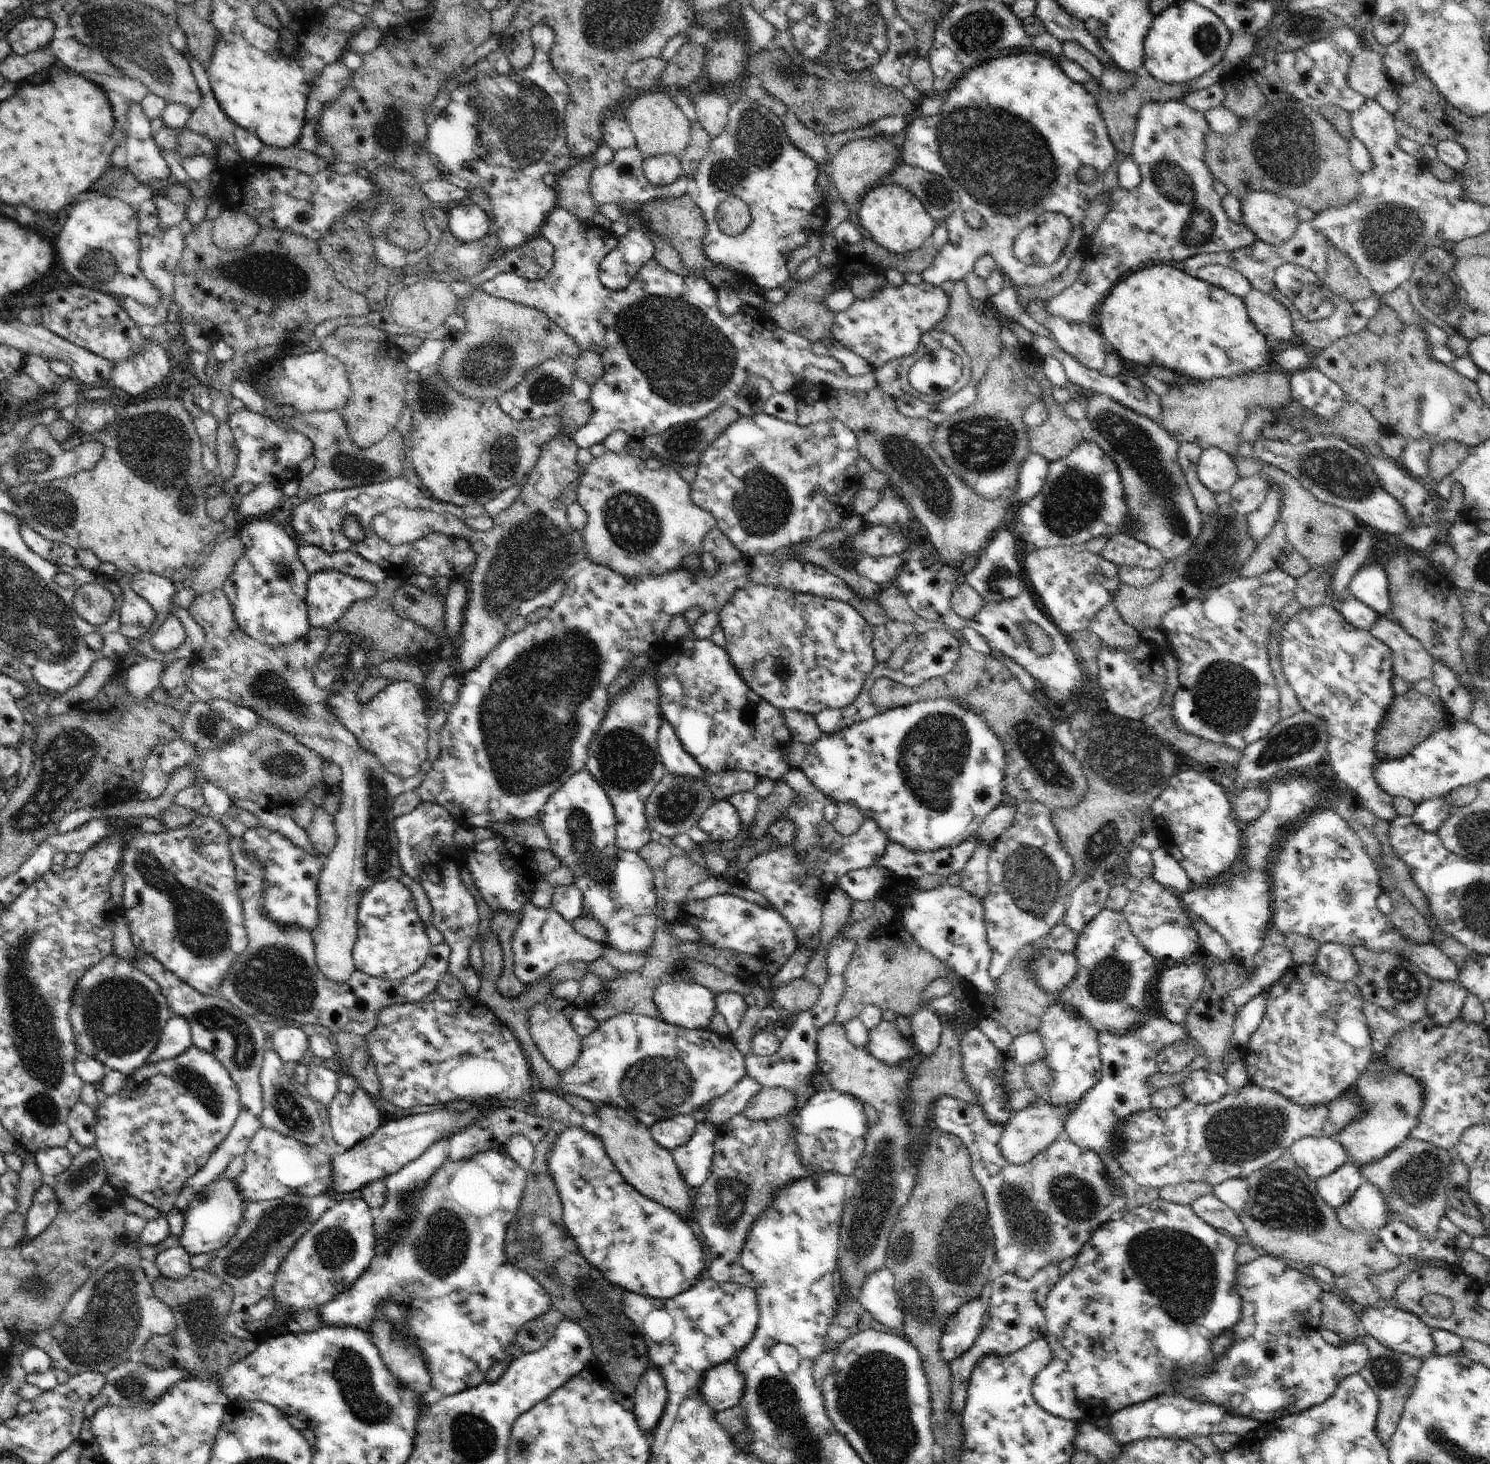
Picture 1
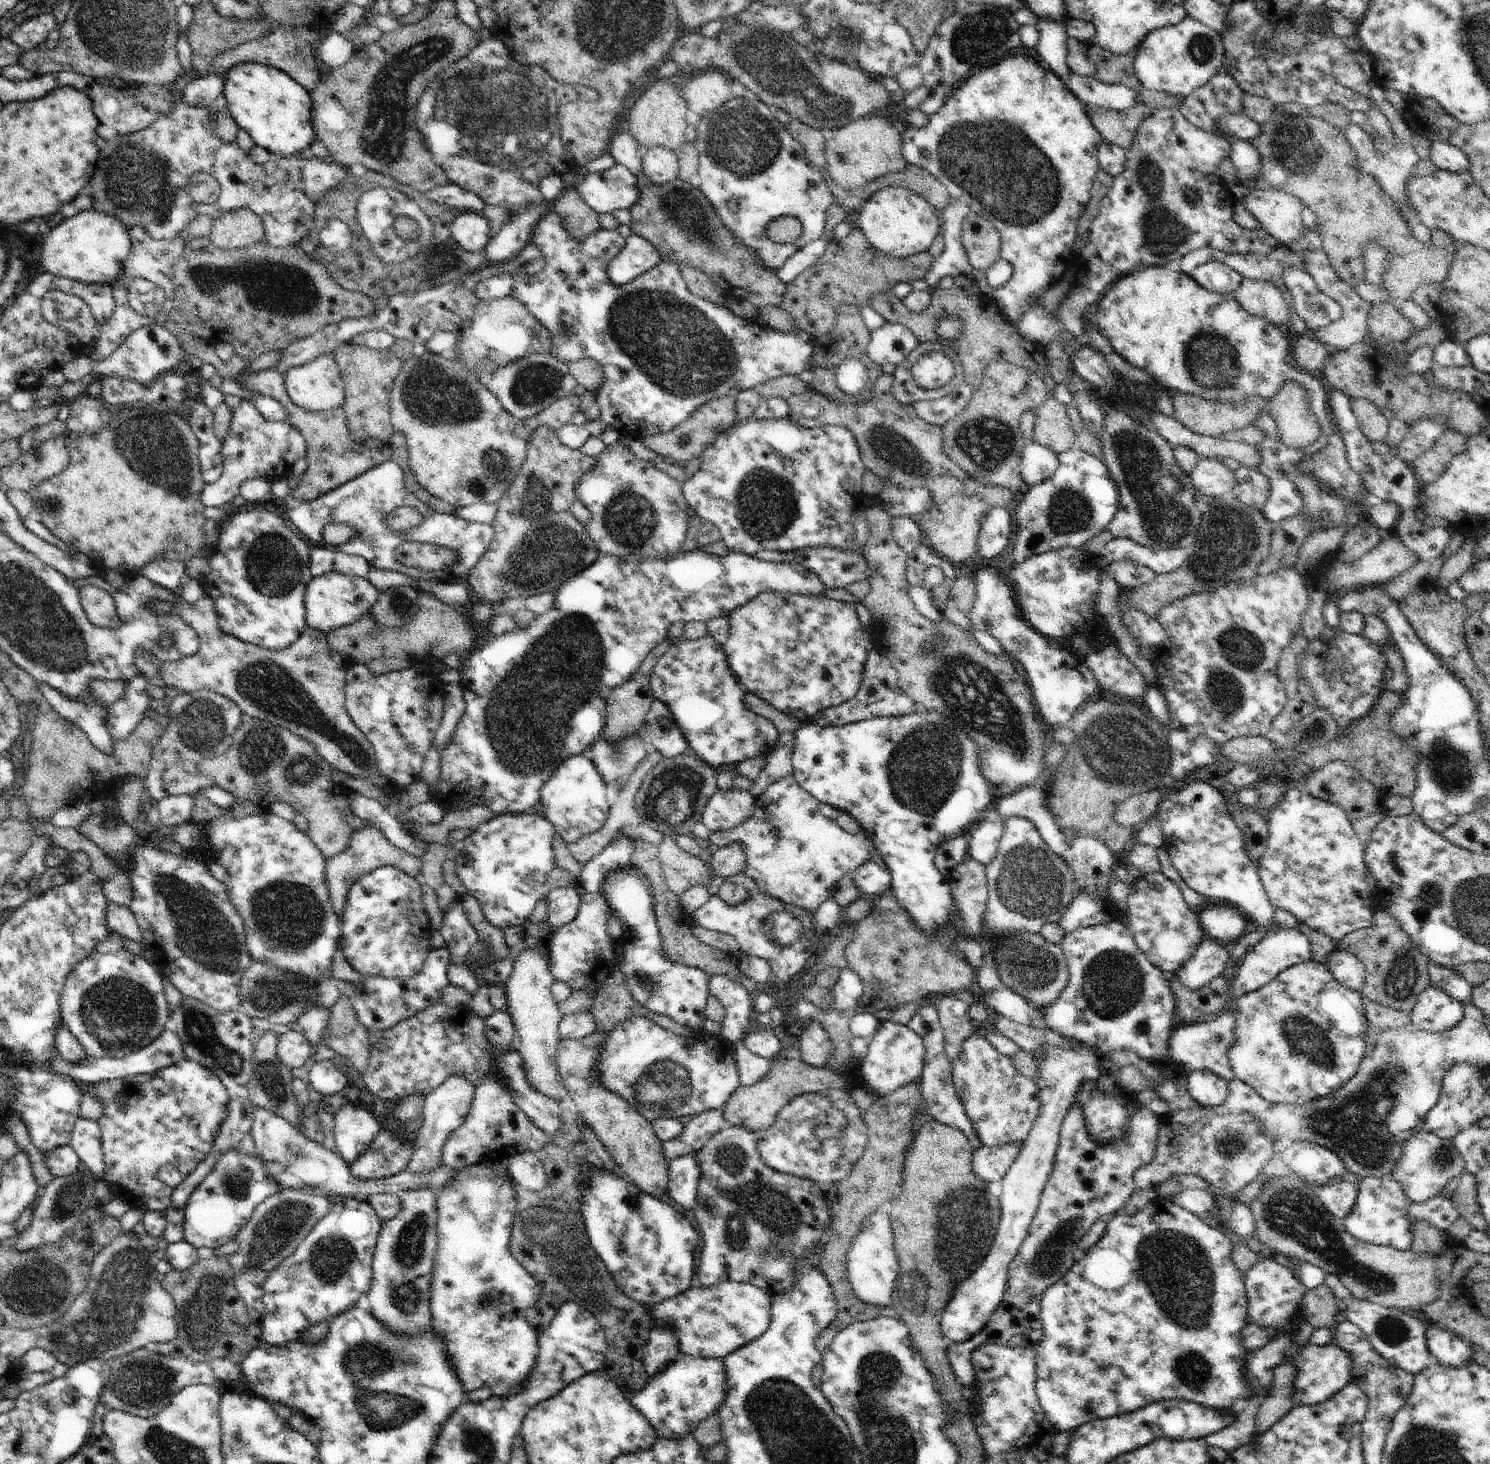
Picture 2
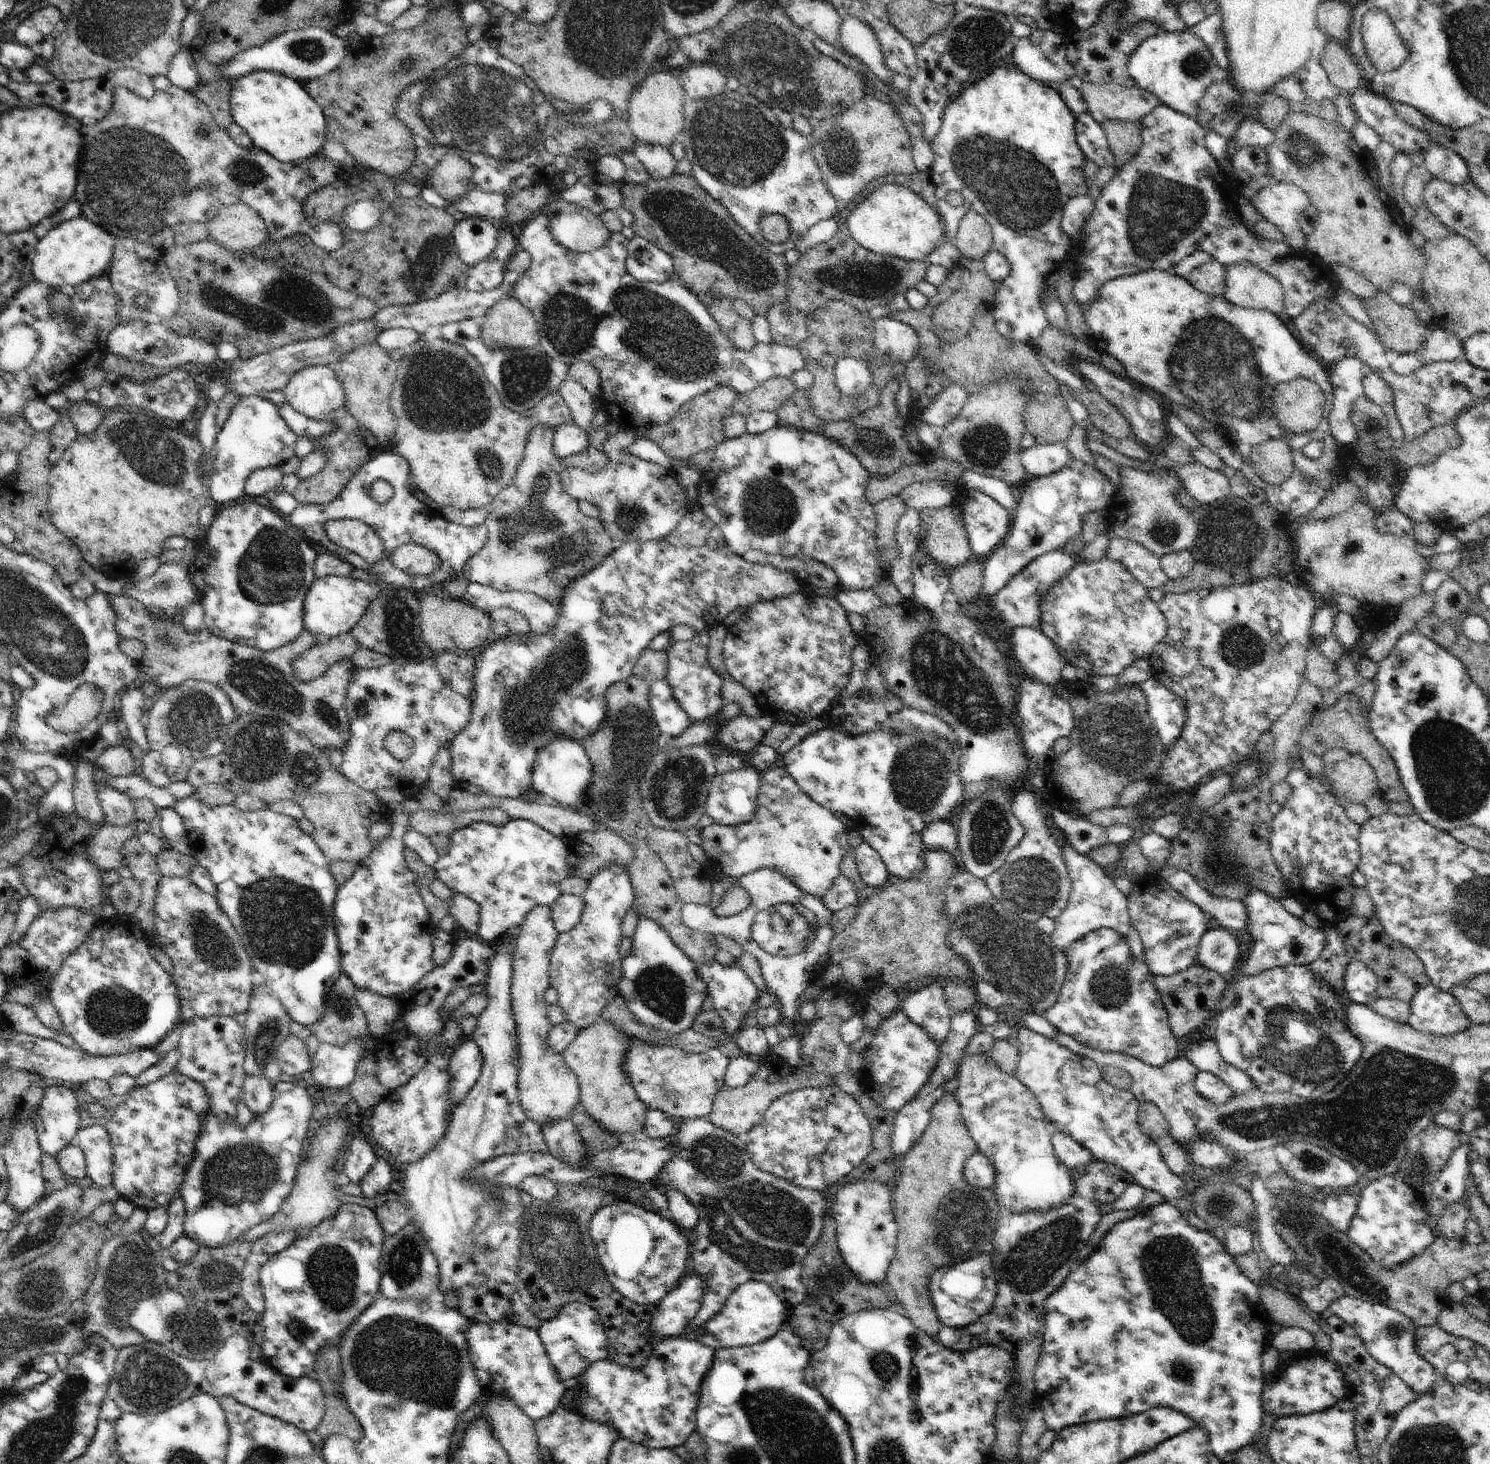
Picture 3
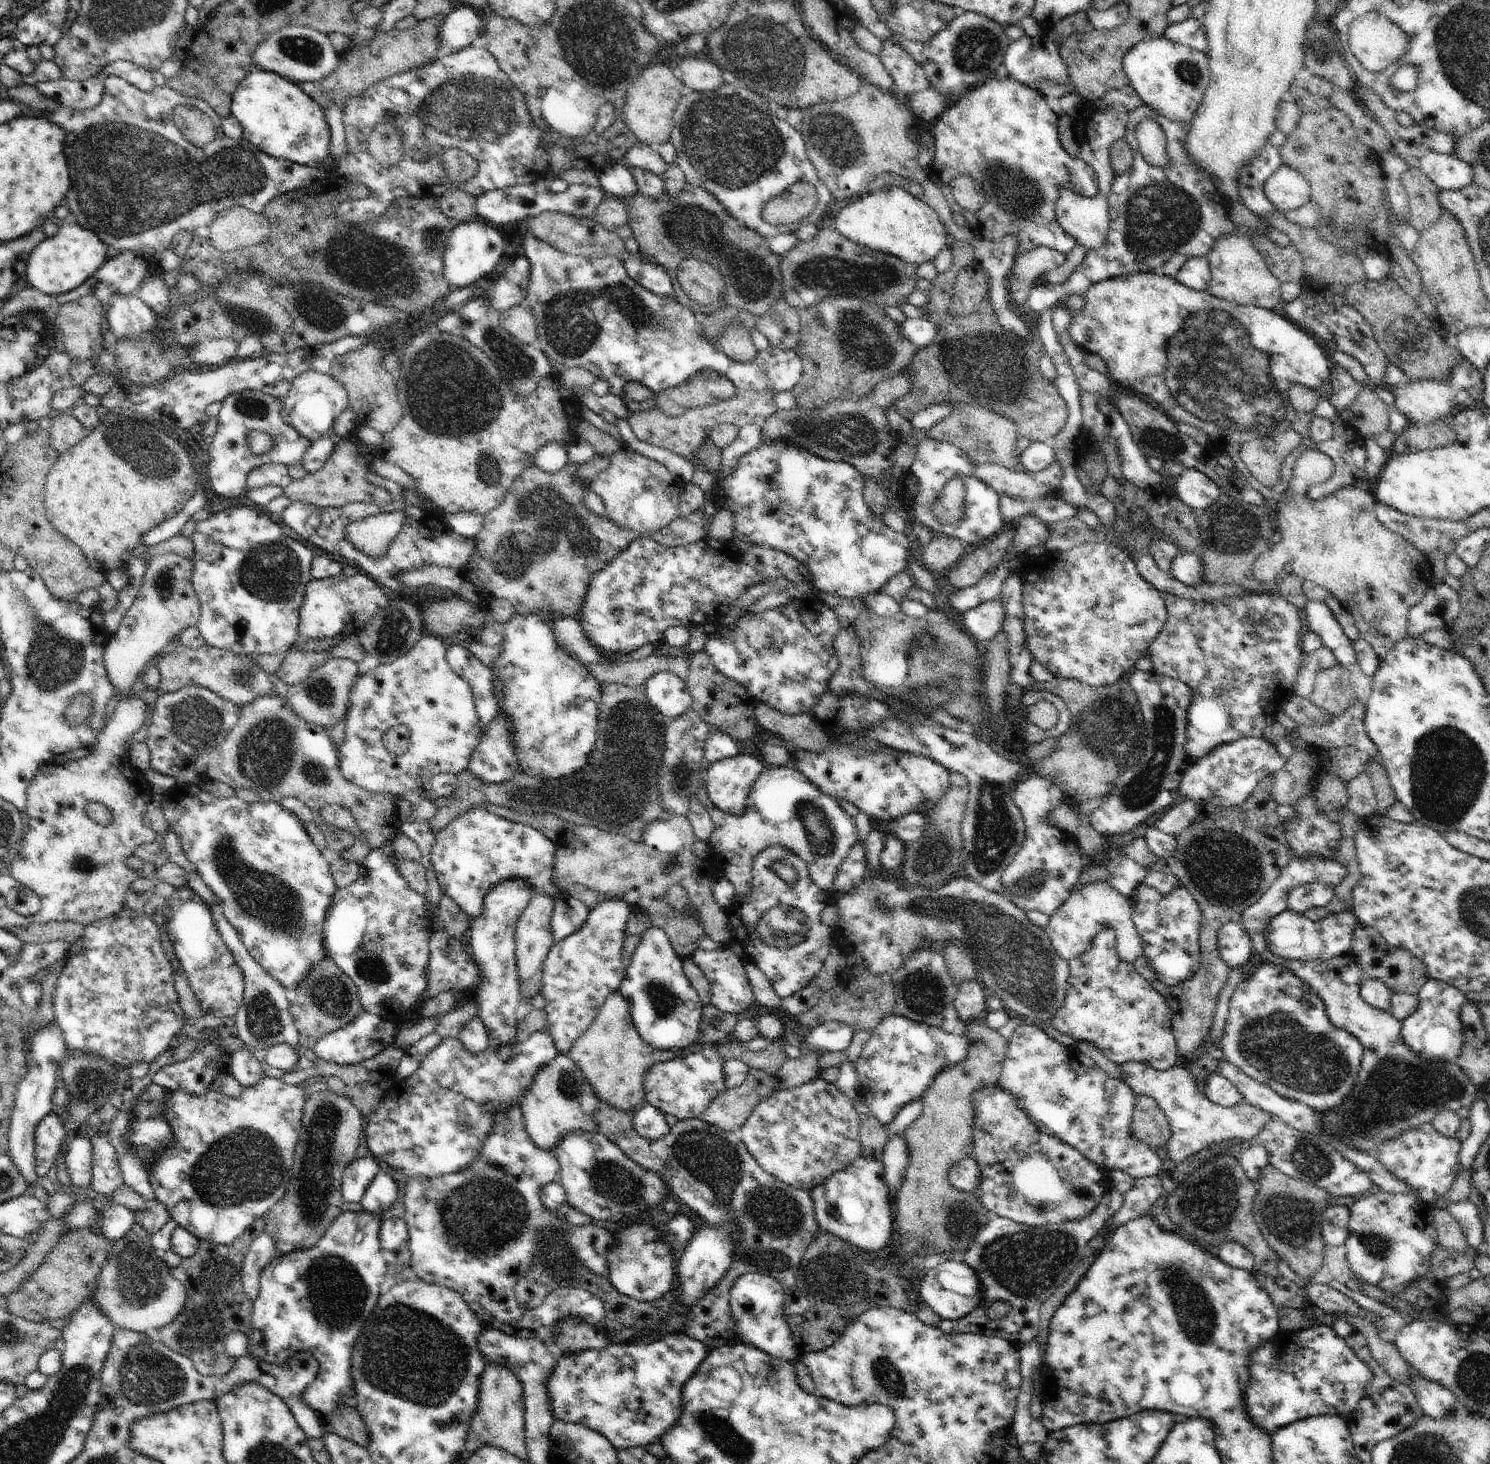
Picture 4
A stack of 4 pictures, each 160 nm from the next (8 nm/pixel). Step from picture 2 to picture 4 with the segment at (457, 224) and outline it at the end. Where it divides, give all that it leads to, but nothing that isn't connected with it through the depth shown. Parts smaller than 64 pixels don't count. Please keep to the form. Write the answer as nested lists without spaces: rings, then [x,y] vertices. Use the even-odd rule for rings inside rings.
[[[475,218],[470,222],[461,222],[449,235],[446,251],[443,255],[442,276],[448,281],[452,290],[483,283],[509,247],[498,230],[485,224],[484,220]]]

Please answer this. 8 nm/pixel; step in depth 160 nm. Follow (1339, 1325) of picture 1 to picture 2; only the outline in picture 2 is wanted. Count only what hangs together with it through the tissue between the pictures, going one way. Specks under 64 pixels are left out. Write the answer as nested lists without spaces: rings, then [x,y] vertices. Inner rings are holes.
[[[1320,1286],[1309,1290],[1302,1299],[1302,1316],[1315,1329],[1333,1329],[1338,1323],[1333,1317],[1339,1312],[1335,1303],[1333,1290],[1328,1286]]]

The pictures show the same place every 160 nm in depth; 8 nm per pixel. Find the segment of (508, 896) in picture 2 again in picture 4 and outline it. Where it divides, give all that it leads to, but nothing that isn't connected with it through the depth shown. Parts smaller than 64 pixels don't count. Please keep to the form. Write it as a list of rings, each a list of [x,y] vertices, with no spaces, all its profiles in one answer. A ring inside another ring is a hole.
[[[473,807],[454,818],[435,835],[430,852],[441,893],[452,898],[471,918],[482,914],[486,894],[502,880],[526,878],[533,894],[560,896],[552,882],[558,843],[552,842],[532,826],[511,822],[492,814],[492,810]]]

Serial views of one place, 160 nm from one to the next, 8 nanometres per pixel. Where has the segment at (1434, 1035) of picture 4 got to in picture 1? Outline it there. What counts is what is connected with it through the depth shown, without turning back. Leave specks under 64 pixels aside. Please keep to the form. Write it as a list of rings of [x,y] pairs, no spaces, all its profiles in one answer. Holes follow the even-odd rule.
[[[1433,980],[1427,998],[1427,1015],[1434,1023],[1449,1025],[1461,1016],[1469,990],[1458,980]]]

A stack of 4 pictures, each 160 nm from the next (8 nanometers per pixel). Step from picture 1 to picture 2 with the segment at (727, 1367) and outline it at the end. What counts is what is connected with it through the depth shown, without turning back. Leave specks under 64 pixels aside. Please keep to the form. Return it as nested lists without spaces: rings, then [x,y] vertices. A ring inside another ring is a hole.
[[[680,1355],[660,1374],[650,1379],[630,1402],[646,1418],[650,1426],[654,1427],[660,1438],[677,1439],[694,1431],[699,1422],[718,1412],[726,1400],[727,1390],[727,1374],[723,1359]]]

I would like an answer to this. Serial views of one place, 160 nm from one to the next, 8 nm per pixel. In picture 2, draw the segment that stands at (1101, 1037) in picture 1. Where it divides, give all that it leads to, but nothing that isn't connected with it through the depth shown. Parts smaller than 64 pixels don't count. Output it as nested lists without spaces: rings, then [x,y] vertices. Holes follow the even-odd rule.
[[[1227,1009],[1216,1020],[1180,1024],[1173,1029],[1173,1033],[1170,1035],[1168,1054],[1172,1056],[1174,1061],[1185,1066],[1188,1073],[1208,1069],[1230,1082],[1236,1077],[1228,1056],[1229,1050],[1233,1046],[1234,1040],[1236,1040],[1236,1026],[1236,1013]],[[1104,1061],[1101,1064],[1101,1068],[1104,1071],[1095,1080],[1095,1086],[1100,1093],[1120,1095],[1121,1102],[1126,1104],[1125,1107],[1129,1110],[1129,1129],[1121,1141],[1114,1141],[1109,1145],[1099,1145],[1099,1142],[1096,1142],[1087,1132],[1082,1106],[1074,1103],[1072,1108],[1069,1108],[1059,1130],[1059,1145],[1056,1151],[1055,1163],[1053,1164],[1053,1171],[1050,1173],[1049,1181],[1041,1194],[1041,1203],[1028,1229],[1028,1234],[1010,1263],[1007,1287],[1004,1291],[1002,1302],[1000,1302],[998,1308],[992,1314],[992,1318],[978,1334],[975,1334],[969,1341],[962,1344],[952,1344],[947,1350],[953,1372],[960,1386],[964,1388],[964,1392],[968,1392],[968,1388],[975,1384],[975,1370],[971,1354],[980,1346],[994,1344],[1011,1349],[1027,1346],[1034,1348],[1040,1337],[1043,1336],[1040,1318],[1042,1295],[1046,1292],[1046,1289],[1049,1289],[1050,1286],[1064,1277],[1076,1260],[1083,1255],[1077,1249],[1076,1244],[1088,1232],[1088,1228],[1097,1222],[1100,1216],[1112,1214],[1128,1202],[1128,1199],[1136,1191],[1133,1174],[1154,1158],[1161,1118],[1150,1111],[1149,1108],[1138,1103],[1138,1095],[1130,1091],[1123,1092],[1123,1088],[1118,1086],[1112,1073],[1118,1071],[1122,1066],[1114,1061]]]

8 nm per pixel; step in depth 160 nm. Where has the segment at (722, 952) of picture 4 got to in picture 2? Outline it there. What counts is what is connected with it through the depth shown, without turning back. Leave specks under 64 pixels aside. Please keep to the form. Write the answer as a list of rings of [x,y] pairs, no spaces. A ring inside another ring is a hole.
[[[716,975],[709,980],[710,995],[715,996],[725,1010],[721,1036],[732,1044],[742,1041],[754,1016],[754,995],[735,976]]]

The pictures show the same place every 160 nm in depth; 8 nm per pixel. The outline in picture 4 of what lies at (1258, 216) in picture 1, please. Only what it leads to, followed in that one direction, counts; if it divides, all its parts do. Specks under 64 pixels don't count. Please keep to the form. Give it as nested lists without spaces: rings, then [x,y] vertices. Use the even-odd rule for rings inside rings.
[[[1288,164],[1276,168],[1276,172],[1266,182],[1264,193],[1268,201],[1284,214],[1311,200],[1310,183],[1302,172],[1298,172],[1294,166],[1290,168]]]

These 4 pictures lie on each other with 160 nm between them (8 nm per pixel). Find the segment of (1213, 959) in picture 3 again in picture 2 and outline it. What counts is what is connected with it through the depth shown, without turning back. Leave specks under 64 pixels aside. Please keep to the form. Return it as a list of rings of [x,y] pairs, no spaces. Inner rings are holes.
[[[1204,936],[1194,956],[1173,975],[1178,977],[1184,986],[1195,991],[1222,976],[1230,956],[1230,947]]]

